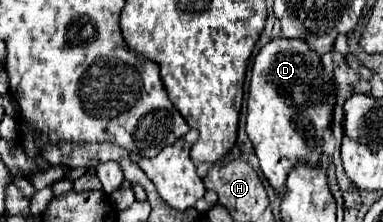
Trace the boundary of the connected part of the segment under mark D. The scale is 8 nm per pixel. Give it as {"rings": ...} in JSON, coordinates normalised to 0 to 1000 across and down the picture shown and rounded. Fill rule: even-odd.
{"rings":[[[713,171],[661,279],[645,459],[645,613],[666,658],[676,748],[718,847],[739,874],[755,766],[781,730],[838,730],[838,622],[859,568],[875,477],[869,369],[849,342],[838,261],[786,180]]]}

